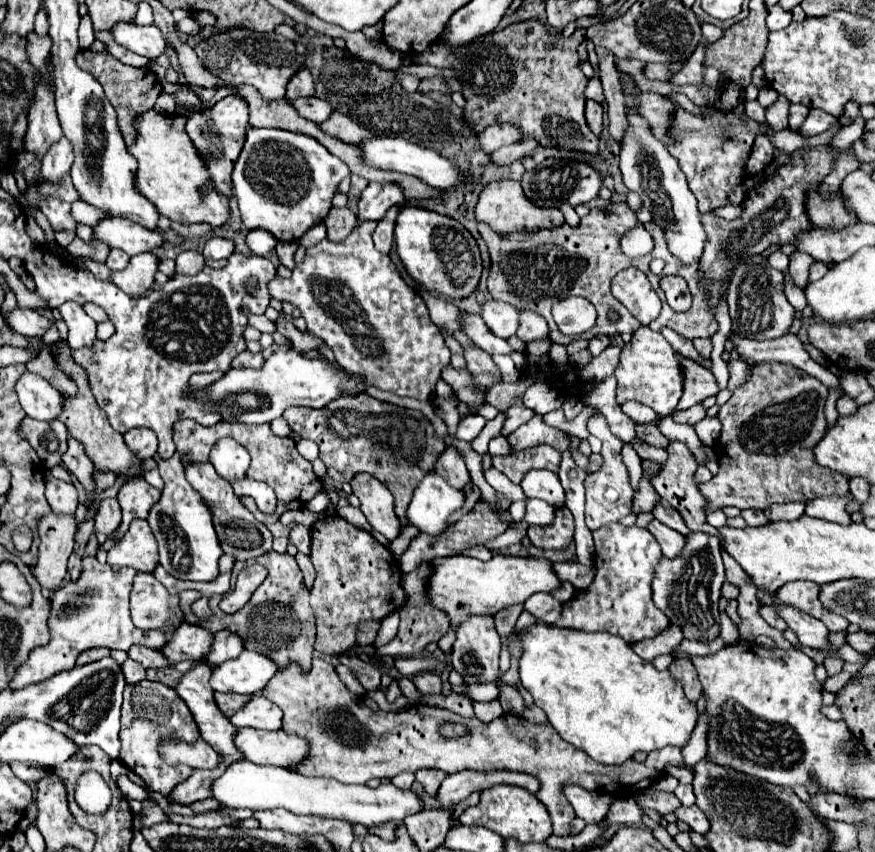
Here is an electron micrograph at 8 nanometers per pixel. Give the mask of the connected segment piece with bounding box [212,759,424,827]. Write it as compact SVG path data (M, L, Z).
M246 759L234 761L228 765L222 777L212 783L212 797L224 807L236 809L276 809L284 807L296 815L318 815L328 819L346 819L352 823L362 823L366 827L380 825L388 821L402 821L404 817L422 811L422 801L412 791L402 791L398 787L380 785L370 789L368 785L344 785L336 779L322 779L322 777L304 777L292 773L284 767L268 767L256 765Z

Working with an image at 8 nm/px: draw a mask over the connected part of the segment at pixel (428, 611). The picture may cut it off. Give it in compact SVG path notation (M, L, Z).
M422 563L416 571L408 573L402 577L402 587L404 591L408 593L408 603L402 607L400 613L400 629L398 629L398 635L392 643L384 645L378 649L378 655L390 655L390 657L412 657L412 655L418 655L426 649L428 643L432 641L440 641L448 627L450 627L450 619L444 611L432 607L426 599L426 579L430 575L430 565L428 563Z

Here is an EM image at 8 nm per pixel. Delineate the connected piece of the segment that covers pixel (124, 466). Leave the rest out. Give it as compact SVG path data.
M56 341L52 345L54 349L60 349L60 357L54 357L54 363L56 367L68 375L76 387L78 387L78 393L74 397L64 397L64 409L60 413L60 421L68 427L68 431L84 445L88 457L92 459L94 467L100 469L100 471L114 471L116 475L124 475L128 473L130 477L136 477L140 475L140 461L132 455L132 451L126 447L124 439L120 433L116 433L110 425L108 425L108 417L104 417L104 411L96 405L96 399L92 397L92 391L90 391L90 385L88 385L88 373L84 373L84 367L78 365L72 357L72 349L68 347L66 341Z

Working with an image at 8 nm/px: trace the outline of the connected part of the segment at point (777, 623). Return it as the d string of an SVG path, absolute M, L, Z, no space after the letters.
M770 605L770 607L762 607L762 609L760 609L760 615L762 615L762 619L764 619L770 627L780 629L780 631L786 629L786 621L776 613L776 607L774 607L774 605Z

